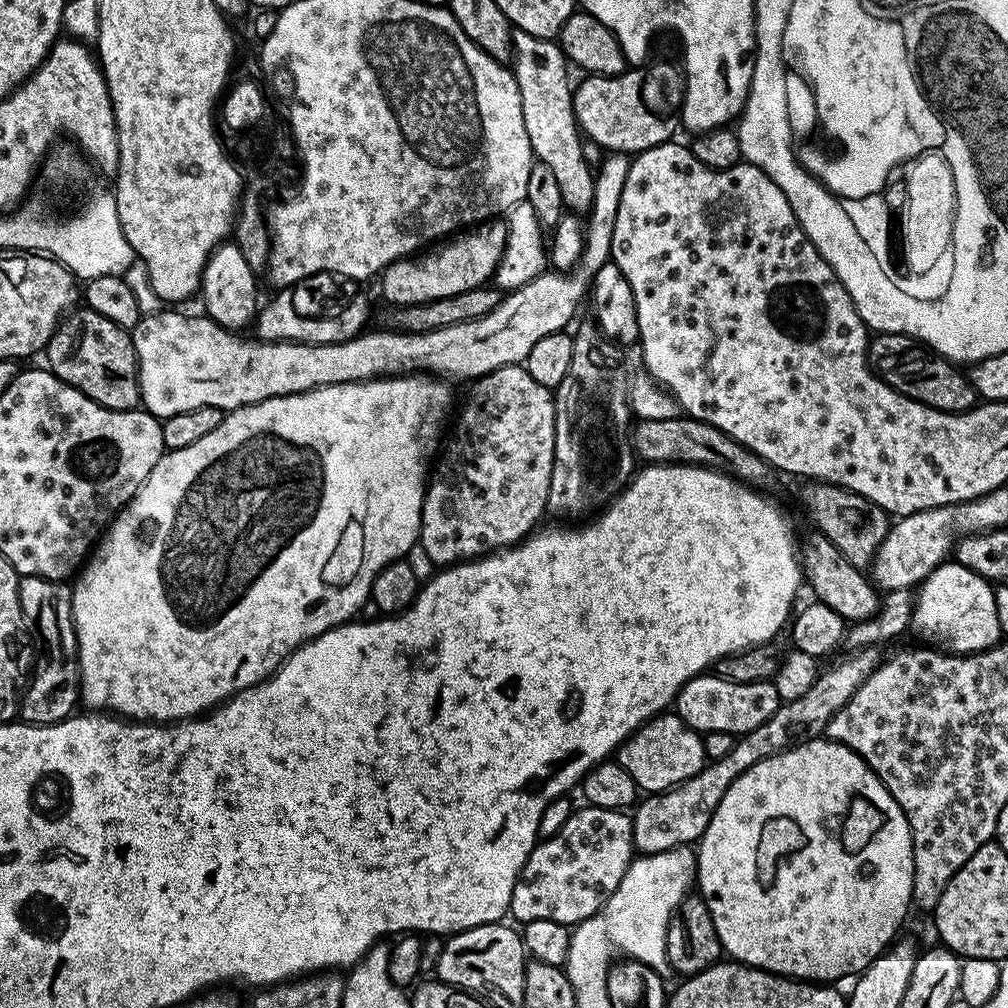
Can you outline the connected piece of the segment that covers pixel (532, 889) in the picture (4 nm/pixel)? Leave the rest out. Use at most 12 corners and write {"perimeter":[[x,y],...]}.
{"perimeter":[[577,807],[526,858],[508,907],[578,925],[624,877],[625,817]]}

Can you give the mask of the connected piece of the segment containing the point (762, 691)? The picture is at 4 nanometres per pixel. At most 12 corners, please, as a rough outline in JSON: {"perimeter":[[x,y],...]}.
{"perimeter":[[701,674],[676,715],[694,731],[743,734],[781,706],[775,683]]}

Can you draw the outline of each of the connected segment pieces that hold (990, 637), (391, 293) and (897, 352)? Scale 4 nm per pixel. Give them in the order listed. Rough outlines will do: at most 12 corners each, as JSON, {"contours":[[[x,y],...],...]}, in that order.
{"contours":[[[939,564],[915,589],[911,631],[949,654],[1002,637],[993,585]],[[492,218],[379,277],[389,305],[487,285],[508,225]],[[912,336],[868,341],[868,366],[894,390],[969,412],[967,375]]]}

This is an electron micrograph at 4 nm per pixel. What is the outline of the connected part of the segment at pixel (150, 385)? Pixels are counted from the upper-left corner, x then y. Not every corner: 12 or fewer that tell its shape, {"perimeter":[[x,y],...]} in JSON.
{"perimeter":[[632,160],[595,169],[584,253],[482,318],[341,344],[243,340],[180,310],[131,329],[157,418],[405,374],[475,382],[577,319]]}

